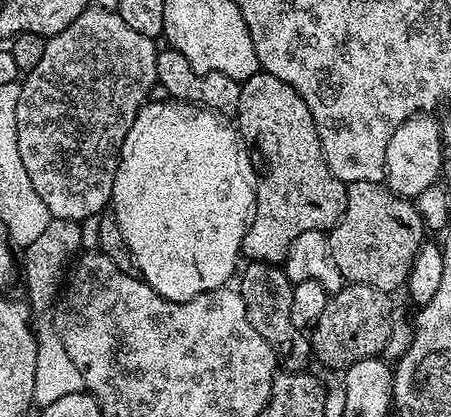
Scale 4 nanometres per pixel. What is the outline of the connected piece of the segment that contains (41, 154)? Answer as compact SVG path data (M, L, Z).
M69 25L67 29L70 34L60 32L62 38L58 37L58 42L46 39L50 50L44 48L46 58L41 58L42 66L36 64L36 68L29 70L34 78L26 74L21 79L20 100L16 100L16 136L20 144L20 160L24 160L32 186L40 200L44 200L51 219L63 218L82 224L85 218L93 219L110 206L118 156L122 153L118 138L123 137L118 126L110 126L110 122L94 110L94 98L86 94L86 70L82 70L82 26Z

